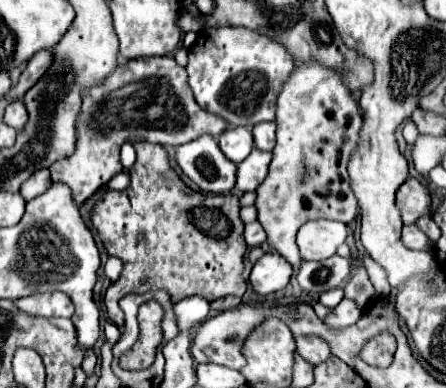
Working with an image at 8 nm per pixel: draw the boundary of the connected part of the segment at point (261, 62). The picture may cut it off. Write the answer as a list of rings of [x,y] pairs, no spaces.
[[[206,27],[188,51],[188,85],[196,103],[226,119],[228,127],[274,121],[276,97],[294,69],[290,53],[274,39],[246,27]]]

